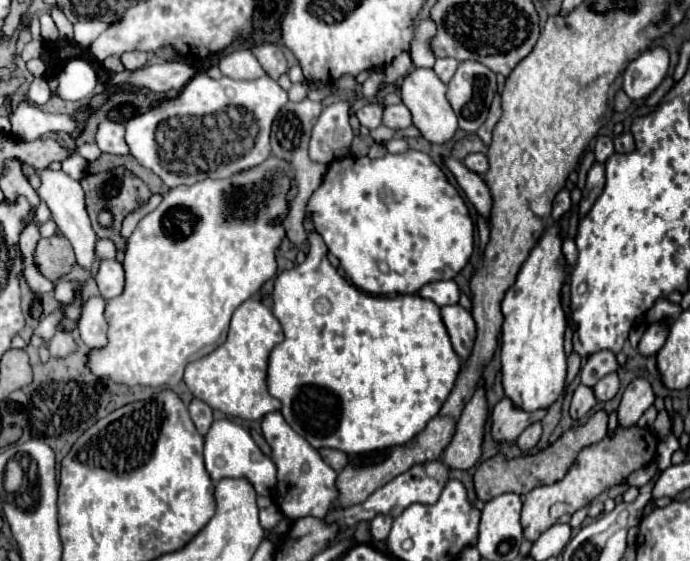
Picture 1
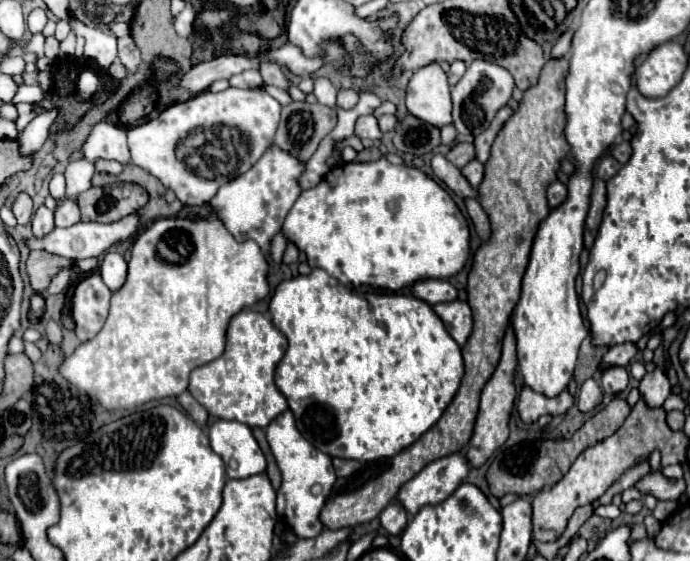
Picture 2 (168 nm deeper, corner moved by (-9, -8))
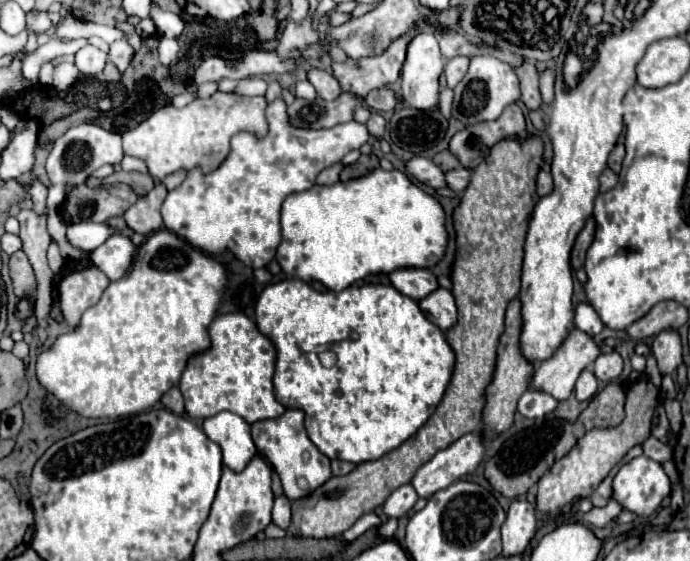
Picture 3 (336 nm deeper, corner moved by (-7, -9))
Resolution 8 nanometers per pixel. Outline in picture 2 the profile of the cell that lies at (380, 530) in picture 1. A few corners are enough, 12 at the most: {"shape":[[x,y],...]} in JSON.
{"shape":[[391,501],[379,515],[389,535],[407,525],[407,511]]}

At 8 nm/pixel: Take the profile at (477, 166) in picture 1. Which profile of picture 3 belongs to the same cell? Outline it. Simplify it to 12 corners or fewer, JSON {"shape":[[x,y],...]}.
{"shape":[[455,168],[445,174],[447,184],[455,192],[469,186],[471,170]]}

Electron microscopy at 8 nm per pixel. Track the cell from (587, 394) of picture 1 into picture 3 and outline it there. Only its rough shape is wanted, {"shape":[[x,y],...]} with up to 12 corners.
{"shape":[[581,372],[575,384],[579,402],[587,402],[597,394],[599,382],[593,372]]}

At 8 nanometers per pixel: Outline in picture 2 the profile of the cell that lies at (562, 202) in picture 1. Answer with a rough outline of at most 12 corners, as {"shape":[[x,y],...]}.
{"shape":[[561,181],[547,187],[549,207],[557,207],[567,197]]}

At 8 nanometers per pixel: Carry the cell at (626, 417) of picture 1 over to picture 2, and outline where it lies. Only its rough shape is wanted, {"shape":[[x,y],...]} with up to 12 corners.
{"shape":[[655,367],[639,383],[649,407],[661,407],[671,393],[667,373]]}

